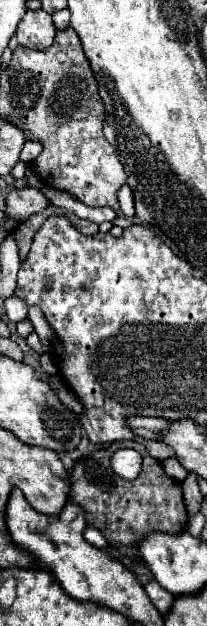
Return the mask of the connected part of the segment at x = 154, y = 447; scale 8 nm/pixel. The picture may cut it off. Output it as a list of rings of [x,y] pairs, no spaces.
[[[148,440],[146,448],[152,457],[156,457],[156,459],[160,459],[160,461],[162,461],[162,459],[176,457],[172,448],[164,442]]]

